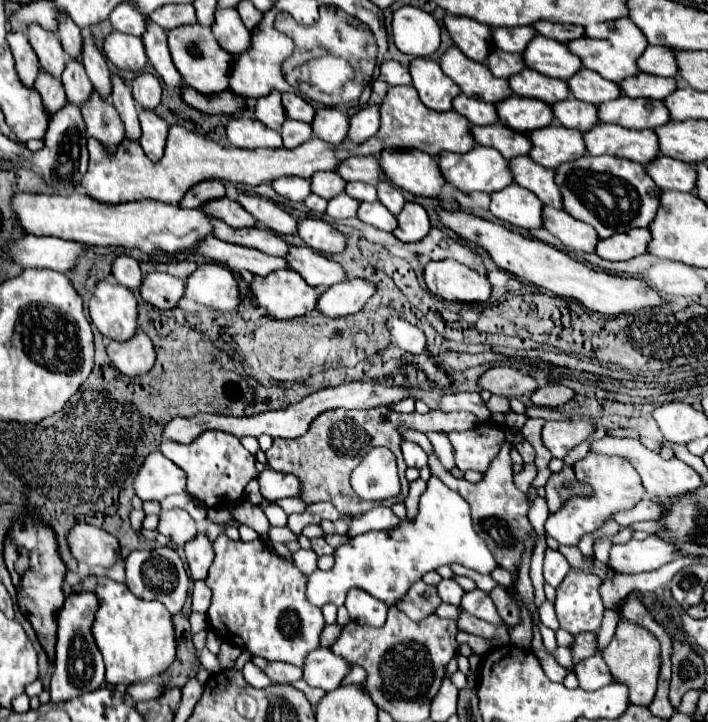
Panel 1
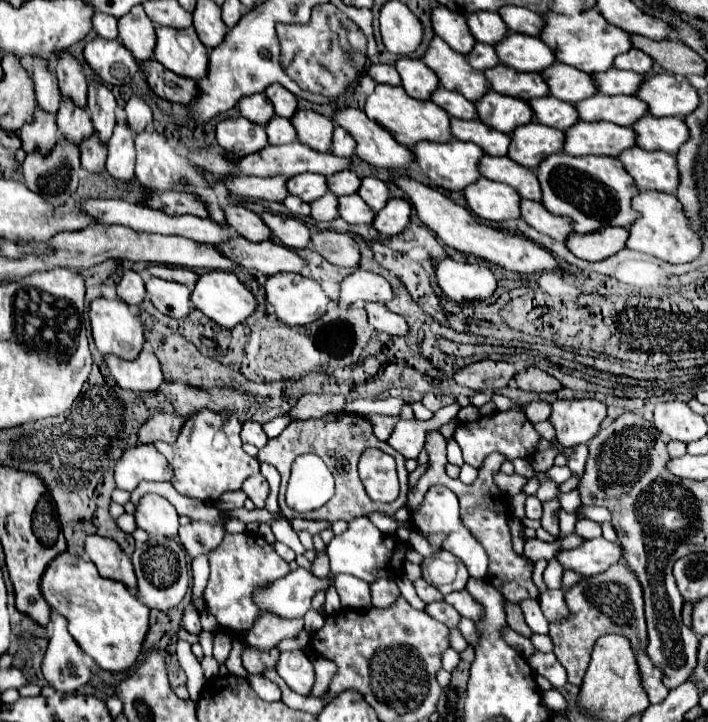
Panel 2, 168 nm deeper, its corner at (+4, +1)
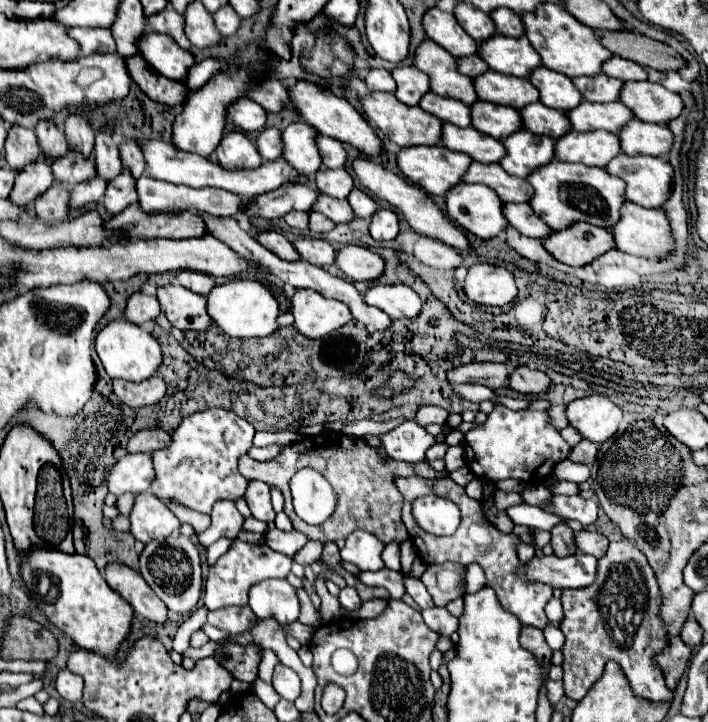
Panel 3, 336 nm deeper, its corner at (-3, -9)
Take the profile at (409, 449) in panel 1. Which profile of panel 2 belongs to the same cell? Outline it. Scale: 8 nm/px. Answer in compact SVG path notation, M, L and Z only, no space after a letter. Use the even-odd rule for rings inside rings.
M451 404L451 406L445 406L441 410L437 410L433 414L431 420L417 420L417 418L411 418L411 420L399 420L387 440L387 444L391 448L395 448L399 454L403 454L405 458L417 458L419 452L423 450L425 446L425 438L429 432L437 432L439 426L447 424L451 418L457 416L457 410L459 410L459 404Z

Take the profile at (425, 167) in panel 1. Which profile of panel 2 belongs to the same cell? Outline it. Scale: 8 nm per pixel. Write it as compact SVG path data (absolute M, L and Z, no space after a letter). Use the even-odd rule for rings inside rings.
M351 106L337 108L331 120L353 136L357 144L355 154L375 168L407 168L411 162L415 162L413 152L395 142L395 138L377 122L369 120L363 110Z

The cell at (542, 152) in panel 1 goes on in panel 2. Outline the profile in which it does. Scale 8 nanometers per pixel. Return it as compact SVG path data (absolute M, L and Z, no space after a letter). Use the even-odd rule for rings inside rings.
M533 120L529 124L517 126L511 132L511 144L507 156L517 164L535 170L543 158L563 150L563 140L565 134L561 130L541 126L539 122Z

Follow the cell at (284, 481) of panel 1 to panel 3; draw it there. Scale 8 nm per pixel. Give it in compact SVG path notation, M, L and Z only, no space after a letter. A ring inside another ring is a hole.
M250 480L250 488L246 492L246 502L252 510L252 516L262 520L262 522L272 522L274 520L274 510L270 504L270 490L264 482L260 480Z

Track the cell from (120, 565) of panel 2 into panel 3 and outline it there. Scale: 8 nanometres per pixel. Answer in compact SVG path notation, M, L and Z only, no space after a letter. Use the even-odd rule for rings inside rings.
M110 562L104 568L104 578L112 590L116 590L136 612L138 618L148 618L152 622L168 620L168 608L154 596L140 572L126 564Z

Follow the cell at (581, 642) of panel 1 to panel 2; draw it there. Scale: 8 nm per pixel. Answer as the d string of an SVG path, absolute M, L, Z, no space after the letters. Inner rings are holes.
M619 562L615 566L609 566L603 574L595 574L591 578L583 578L577 584L573 584L569 590L565 590L565 602L567 610L571 610L571 616L551 622L551 640L555 644L555 656L561 662L561 666L567 670L567 682L573 686L579 686L583 682L585 670L591 660L593 644L603 634L619 634L629 638L631 648L635 650L639 674L641 674L641 686L649 696L651 704L659 704L667 698L669 690L661 682L661 670L655 668L655 664L647 658L647 628L645 628L645 616L643 616L643 588L639 586L639 580L635 574L631 574L631 568L627 562Z

